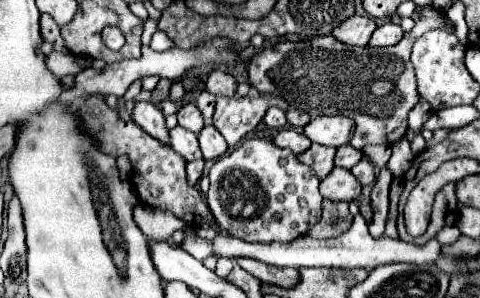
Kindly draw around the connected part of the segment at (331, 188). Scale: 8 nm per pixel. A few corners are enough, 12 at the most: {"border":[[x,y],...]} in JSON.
{"border":[[346,168],[320,182],[326,200],[356,200],[362,184]]}

